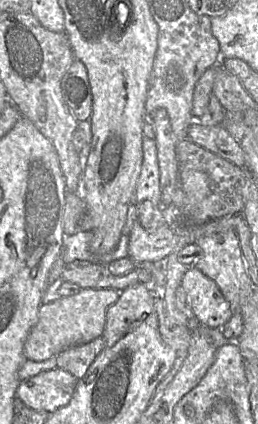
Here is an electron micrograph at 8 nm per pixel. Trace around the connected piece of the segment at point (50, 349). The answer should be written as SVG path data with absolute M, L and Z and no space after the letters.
M83 288L78 293L42 303L38 321L30 330L24 343L26 360L44 361L56 357L63 350L86 344L101 337L106 323L107 309L119 298L120 291L113 288Z

